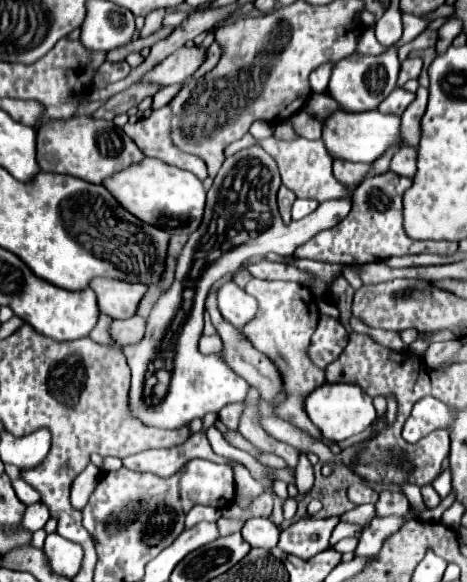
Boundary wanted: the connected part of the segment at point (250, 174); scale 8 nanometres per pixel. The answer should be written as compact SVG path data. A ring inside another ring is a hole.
M249 147L227 157L219 169L213 187L207 191L201 225L189 235L181 255L177 257L173 285L153 305L147 317L143 339L135 345L123 347L133 375L129 395L131 413L137 413L137 419L143 423L163 429L177 429L195 417L203 417L209 411L219 411L227 403L245 401L249 389L247 381L233 373L221 357L203 355L197 349L197 341L203 331L203 305L209 289L225 275L235 273L247 259L267 253L293 255L295 249L313 235L337 225L343 217L347 217L351 209L351 193L355 189L349 187L347 197L325 201L311 213L311 217L285 227L275 203L275 185L281 185L277 163L261 147ZM157 359L171 361L173 369L167 393L155 405L151 405L155 385L149 385L147 375L155 373L153 363Z

